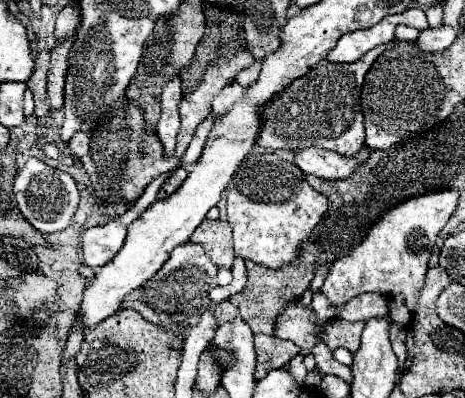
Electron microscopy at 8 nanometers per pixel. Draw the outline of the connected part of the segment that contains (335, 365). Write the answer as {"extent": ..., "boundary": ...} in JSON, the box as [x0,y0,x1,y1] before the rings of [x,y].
{"extent":[311,338,351,382],"boundary":[[[319,338],[317,344],[311,348],[311,354],[315,356],[317,366],[319,366],[319,370],[323,370],[323,374],[335,374],[335,376],[343,378],[345,382],[351,382],[351,370],[349,370],[349,366],[343,366],[343,364],[339,364],[339,362],[335,362],[329,346],[327,346],[321,338]]]}

